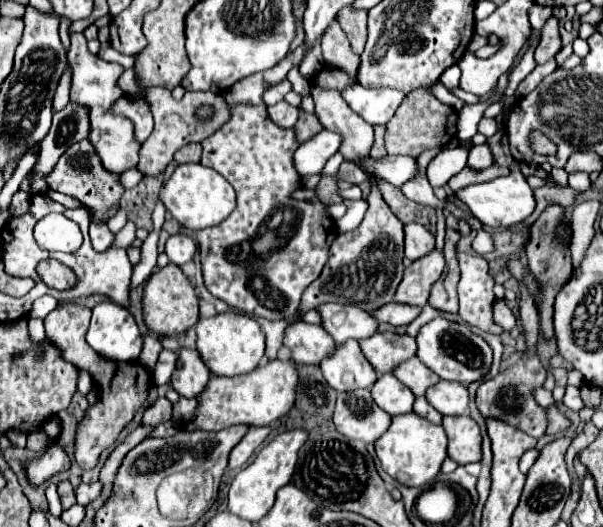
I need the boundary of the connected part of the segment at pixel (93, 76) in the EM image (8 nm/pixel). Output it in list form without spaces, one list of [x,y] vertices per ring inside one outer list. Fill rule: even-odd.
[[[83,33],[71,35],[71,47],[69,47],[69,67],[73,71],[71,81],[71,101],[87,107],[91,111],[91,131],[89,141],[93,143],[103,167],[111,173],[123,173],[127,169],[133,169],[139,161],[139,143],[133,139],[133,123],[125,117],[117,117],[111,113],[113,101],[117,101],[123,93],[117,87],[117,79],[123,73],[123,67],[119,63],[107,63],[101,57],[89,53],[87,39]]]

